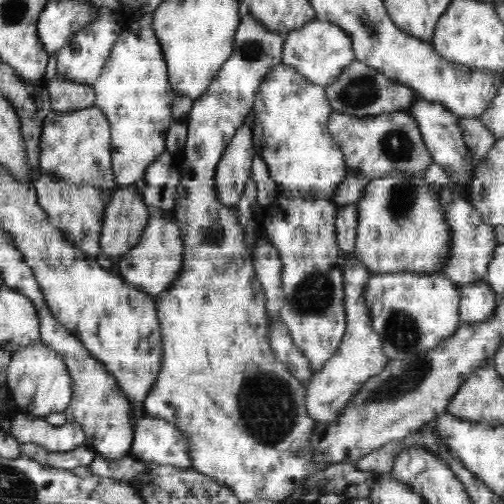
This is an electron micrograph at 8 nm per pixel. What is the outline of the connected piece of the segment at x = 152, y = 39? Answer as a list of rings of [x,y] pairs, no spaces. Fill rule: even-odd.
[[[152,13],[136,16],[133,27],[120,33],[112,47],[110,57],[102,73],[93,84],[96,105],[100,106],[108,117],[111,126],[111,163],[113,176],[119,186],[132,185],[144,178],[148,164],[156,161],[166,148],[166,134],[174,122],[172,102],[178,96],[172,90],[167,72],[167,62],[164,59],[162,46],[153,28]]]

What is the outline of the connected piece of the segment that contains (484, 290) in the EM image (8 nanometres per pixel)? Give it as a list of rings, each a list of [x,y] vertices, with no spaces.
[[[484,281],[471,282],[459,286],[459,318],[468,324],[476,321],[485,321],[491,317],[496,306],[495,292]]]

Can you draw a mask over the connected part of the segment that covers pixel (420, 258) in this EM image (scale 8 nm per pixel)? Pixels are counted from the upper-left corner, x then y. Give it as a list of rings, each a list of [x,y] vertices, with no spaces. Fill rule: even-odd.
[[[390,174],[372,179],[357,202],[358,224],[355,250],[358,260],[370,272],[422,271],[440,273],[448,258],[451,232],[439,204],[440,192],[434,192],[424,176]]]

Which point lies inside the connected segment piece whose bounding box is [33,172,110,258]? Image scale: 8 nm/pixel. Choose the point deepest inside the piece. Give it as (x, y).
(78, 211)

